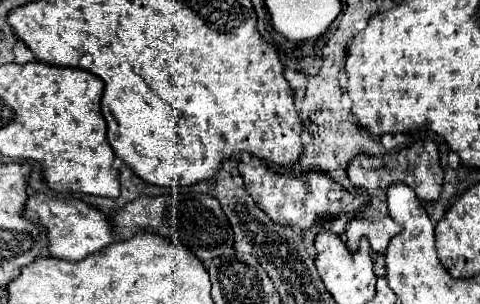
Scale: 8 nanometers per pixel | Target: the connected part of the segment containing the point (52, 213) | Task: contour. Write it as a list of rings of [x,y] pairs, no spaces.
[[[32,194],[26,202],[24,216],[30,222],[46,226],[48,238],[50,238],[50,246],[48,246],[50,256],[76,262],[76,260],[86,258],[88,254],[100,252],[104,246],[114,242],[114,224],[110,216],[106,216],[98,208],[78,198],[56,198],[56,196],[48,198],[46,194]]]

